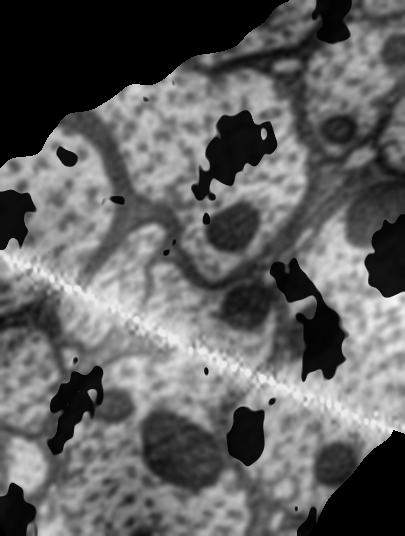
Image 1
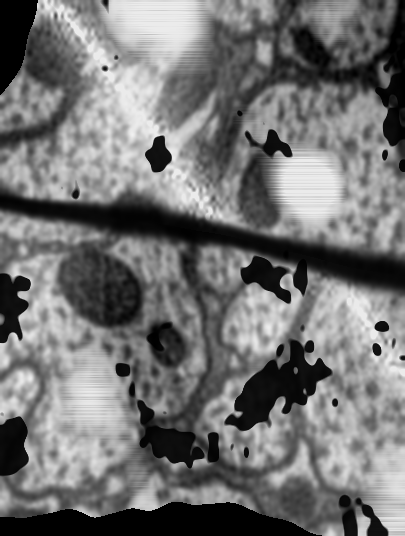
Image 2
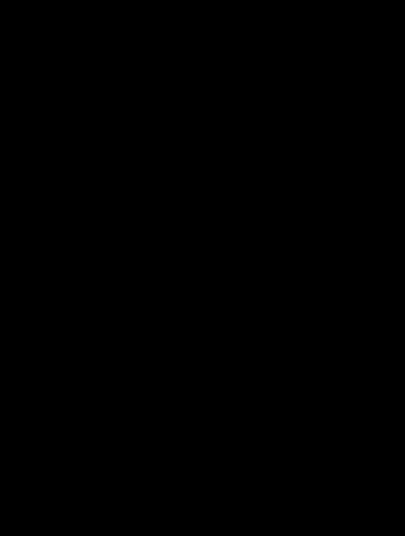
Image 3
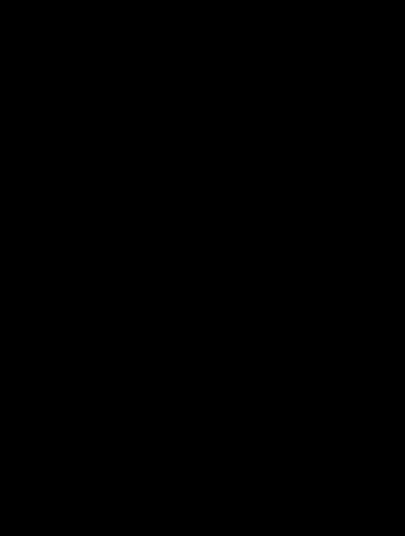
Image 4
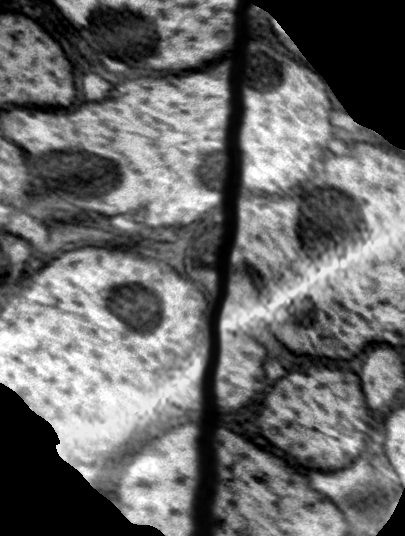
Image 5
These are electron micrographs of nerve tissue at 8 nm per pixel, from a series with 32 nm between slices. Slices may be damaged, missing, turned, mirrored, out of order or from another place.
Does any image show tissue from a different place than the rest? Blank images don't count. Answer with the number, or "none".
none

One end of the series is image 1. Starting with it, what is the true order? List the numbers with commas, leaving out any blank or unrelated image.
1, 5, 2

